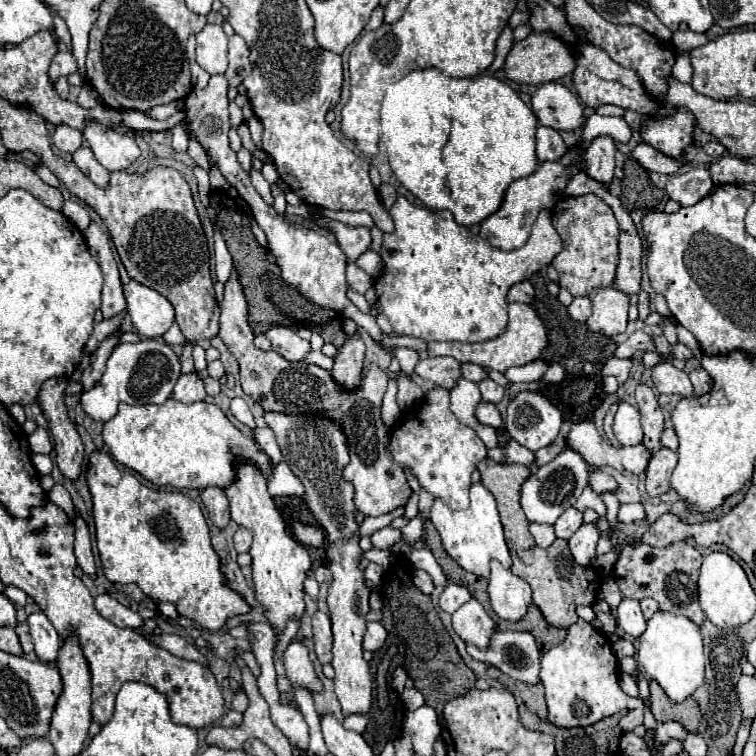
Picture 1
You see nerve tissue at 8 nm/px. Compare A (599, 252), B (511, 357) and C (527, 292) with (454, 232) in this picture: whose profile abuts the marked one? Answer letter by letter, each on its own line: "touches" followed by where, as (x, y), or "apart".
A: touches (559, 235)
B: touches (477, 341)
C: touches (513, 285)

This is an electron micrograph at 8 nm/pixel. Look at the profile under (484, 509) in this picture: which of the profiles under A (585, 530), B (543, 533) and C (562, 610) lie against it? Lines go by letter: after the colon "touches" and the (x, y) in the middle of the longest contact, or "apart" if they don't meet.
A: apart
B: apart
C: touches (499, 521)

